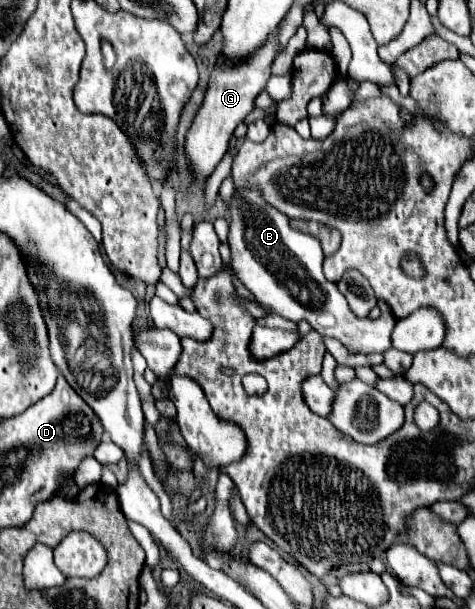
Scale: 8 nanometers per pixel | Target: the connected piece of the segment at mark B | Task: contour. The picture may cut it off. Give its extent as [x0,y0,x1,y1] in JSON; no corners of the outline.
[229,192,395,354]

